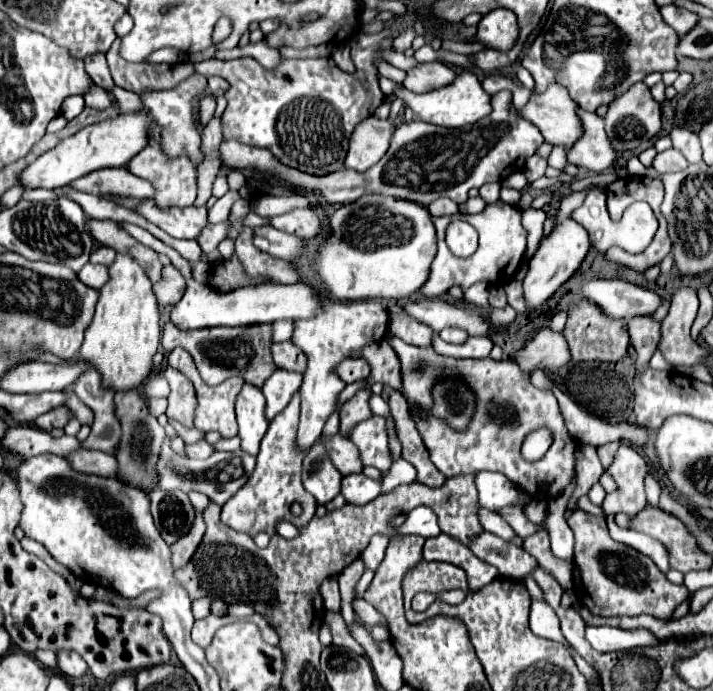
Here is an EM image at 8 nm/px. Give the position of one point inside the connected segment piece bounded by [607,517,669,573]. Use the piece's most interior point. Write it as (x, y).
(647, 545)

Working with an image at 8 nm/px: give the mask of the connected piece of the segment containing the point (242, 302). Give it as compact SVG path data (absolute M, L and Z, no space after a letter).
M191 267L189 271L183 271L185 279L189 279L189 289L185 291L183 299L179 303L173 305L171 313L169 313L169 321L179 327L179 329L201 329L201 327L217 327L217 325L257 325L257 323L271 323L277 319L299 319L299 317L309 317L317 313L317 299L315 293L309 285L305 283L295 283L295 285L279 285L279 283L259 283L259 285L249 285L249 287L239 287L235 291L229 291L225 295L219 295L215 289L197 283L195 279L191 279Z

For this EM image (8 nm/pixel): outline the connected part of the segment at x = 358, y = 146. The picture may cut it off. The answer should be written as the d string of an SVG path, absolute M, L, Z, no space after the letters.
M369 117L357 125L351 135L345 167L355 171L367 171L373 167L389 149L395 123L391 119Z

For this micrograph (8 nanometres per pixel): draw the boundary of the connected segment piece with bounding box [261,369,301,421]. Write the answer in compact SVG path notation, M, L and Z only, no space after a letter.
M275 369L271 373L271 377L263 383L263 389L261 389L267 399L265 413L269 415L269 421L287 407L287 403L291 401L299 385L301 385L299 373L285 371L285 369Z

